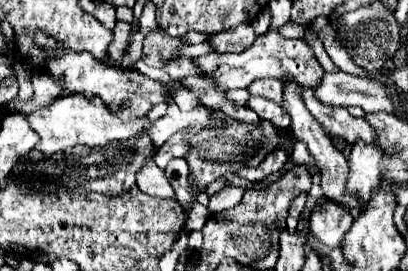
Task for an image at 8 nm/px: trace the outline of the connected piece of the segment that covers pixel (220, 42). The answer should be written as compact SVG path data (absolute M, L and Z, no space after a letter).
M241 24L231 32L219 32L217 36L209 36L205 42L211 46L213 52L245 52L255 40L255 32L251 24Z

